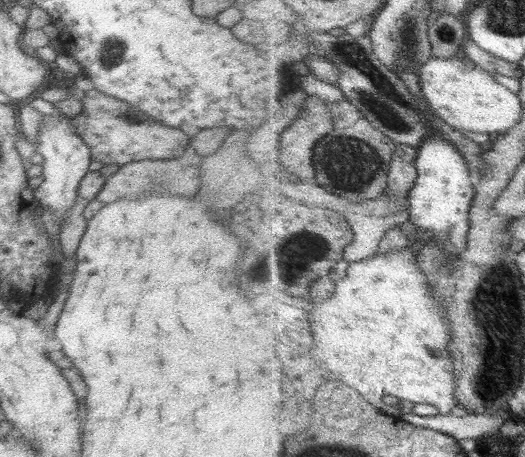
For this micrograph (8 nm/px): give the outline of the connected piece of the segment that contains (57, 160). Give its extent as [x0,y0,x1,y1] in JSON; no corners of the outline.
[28,95,93,225]

